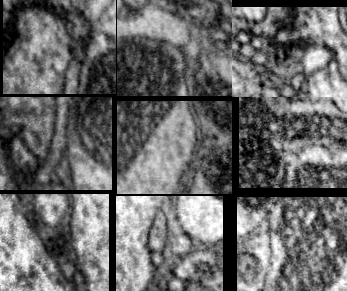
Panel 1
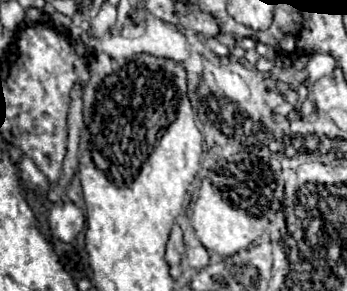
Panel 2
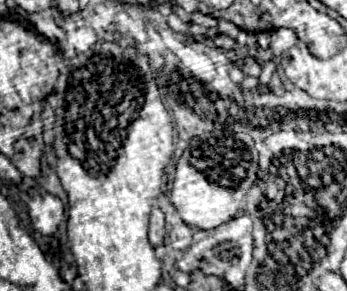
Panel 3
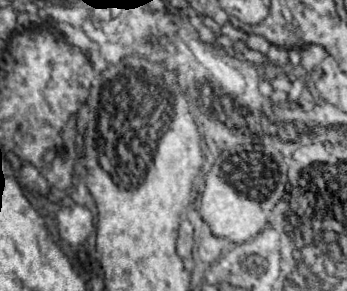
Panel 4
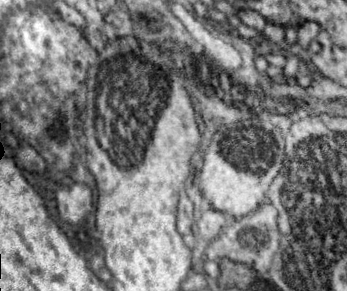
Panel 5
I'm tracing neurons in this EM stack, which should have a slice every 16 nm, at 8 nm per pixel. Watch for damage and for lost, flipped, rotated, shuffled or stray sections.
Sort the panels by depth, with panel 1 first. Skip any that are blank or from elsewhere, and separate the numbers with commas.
1, 2, 3, 4, 5

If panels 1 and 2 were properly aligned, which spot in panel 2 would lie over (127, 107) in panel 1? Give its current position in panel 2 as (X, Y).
(132, 119)

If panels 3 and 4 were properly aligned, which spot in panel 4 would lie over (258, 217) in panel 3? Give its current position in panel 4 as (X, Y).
(287, 231)

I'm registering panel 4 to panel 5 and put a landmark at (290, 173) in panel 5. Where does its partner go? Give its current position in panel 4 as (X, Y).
(292, 198)

